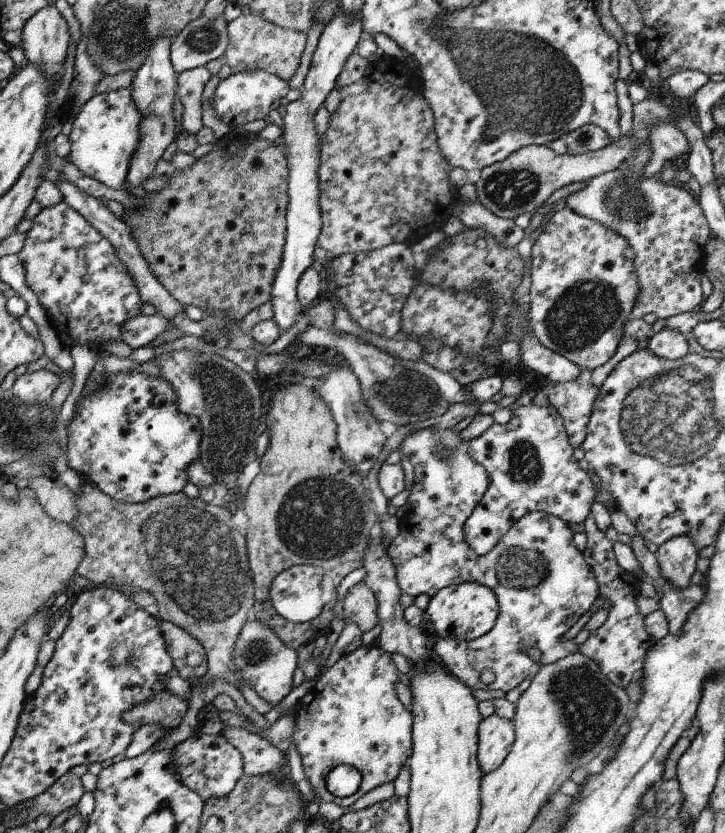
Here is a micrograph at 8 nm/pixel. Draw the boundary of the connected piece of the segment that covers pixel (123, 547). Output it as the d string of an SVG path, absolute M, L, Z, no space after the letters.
M85 481L73 493L78 516L69 525L85 538L85 557L76 574L88 578L96 587L130 587L150 592L158 605L160 620L179 626L204 646L208 670L199 687L203 687L208 680L226 680L236 687L240 686L243 678L234 664L234 646L246 622L254 619L257 583L250 566L249 538L246 538L246 529L237 510L228 509L226 504L210 505L206 498L190 498L183 492L140 504L123 503Z

